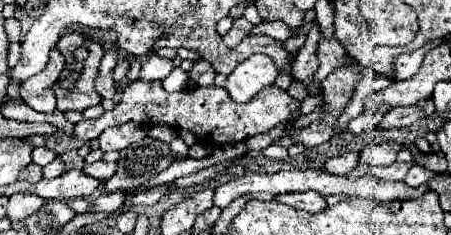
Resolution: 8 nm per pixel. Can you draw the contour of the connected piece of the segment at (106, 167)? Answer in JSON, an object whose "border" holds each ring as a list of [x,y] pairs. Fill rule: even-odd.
{"border":[[[95,162],[95,164],[85,164],[83,172],[97,178],[97,180],[109,180],[117,170],[117,164],[115,162]]]}

